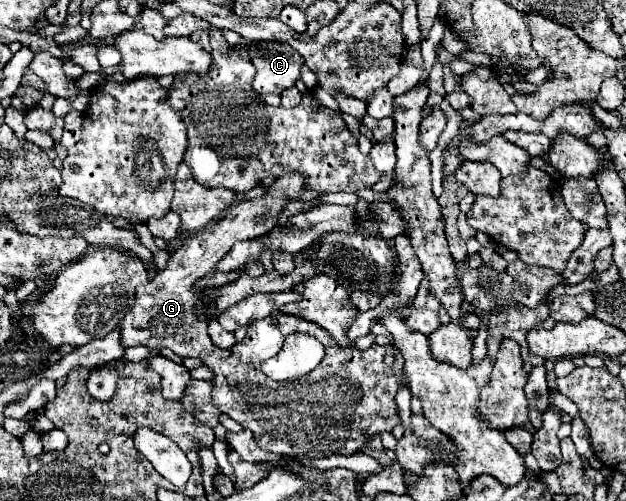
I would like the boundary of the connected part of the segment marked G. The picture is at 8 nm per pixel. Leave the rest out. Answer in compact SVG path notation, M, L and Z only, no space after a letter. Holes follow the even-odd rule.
M286 174L268 188L266 196L234 204L222 220L210 222L206 230L186 238L170 256L166 270L158 272L148 284L138 286L134 304L120 324L122 344L126 348L144 344L156 350L170 348L182 358L200 358L202 364L214 372L214 406L240 422L242 428L252 430L254 440L262 450L298 458L326 458L332 454L352 456L360 452L372 436L392 432L392 428L400 422L394 402L400 382L392 374L392 368L384 366L384 356L388 352L394 354L394 348L372 344L368 350L358 350L354 346L346 346L346 350L342 350L342 346L338 346L324 328L278 310L270 318L252 322L240 344L234 344L230 350L218 350L206 332L206 318L202 318L202 294L196 290L196 282L214 270L236 242L268 234L274 228L274 218L278 218L290 200L312 202L318 196L320 194L302 190L302 178L298 178L298 174ZM296 330L318 338L326 346L326 354L330 354L330 358L342 358L342 370L338 370L338 374L342 374L342 378L350 378L350 382L358 382L358 402L354 402L354 406L342 406L342 402L338 402L338 394L334 394L334 386L330 386L330 374L326 374L326 370L318 370L318 374L310 372L298 382L274 382L260 370L260 364L274 356L284 338Z

